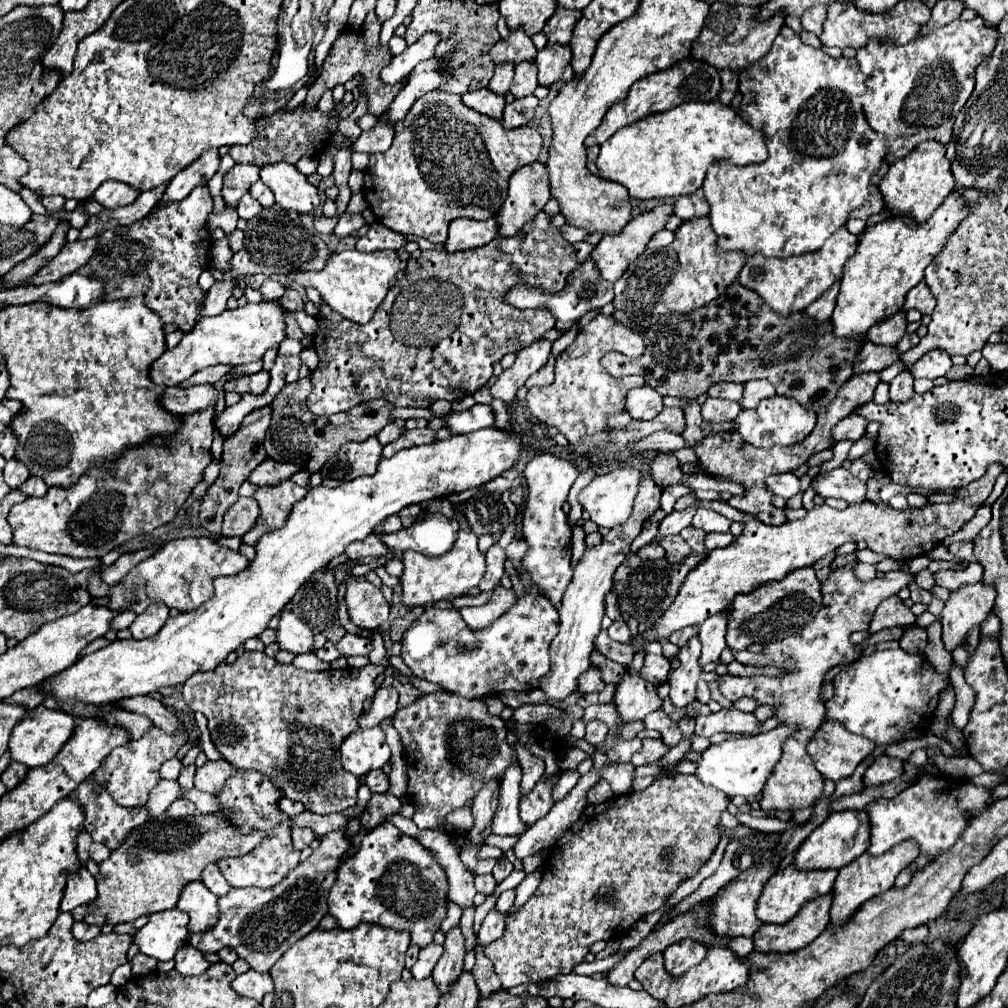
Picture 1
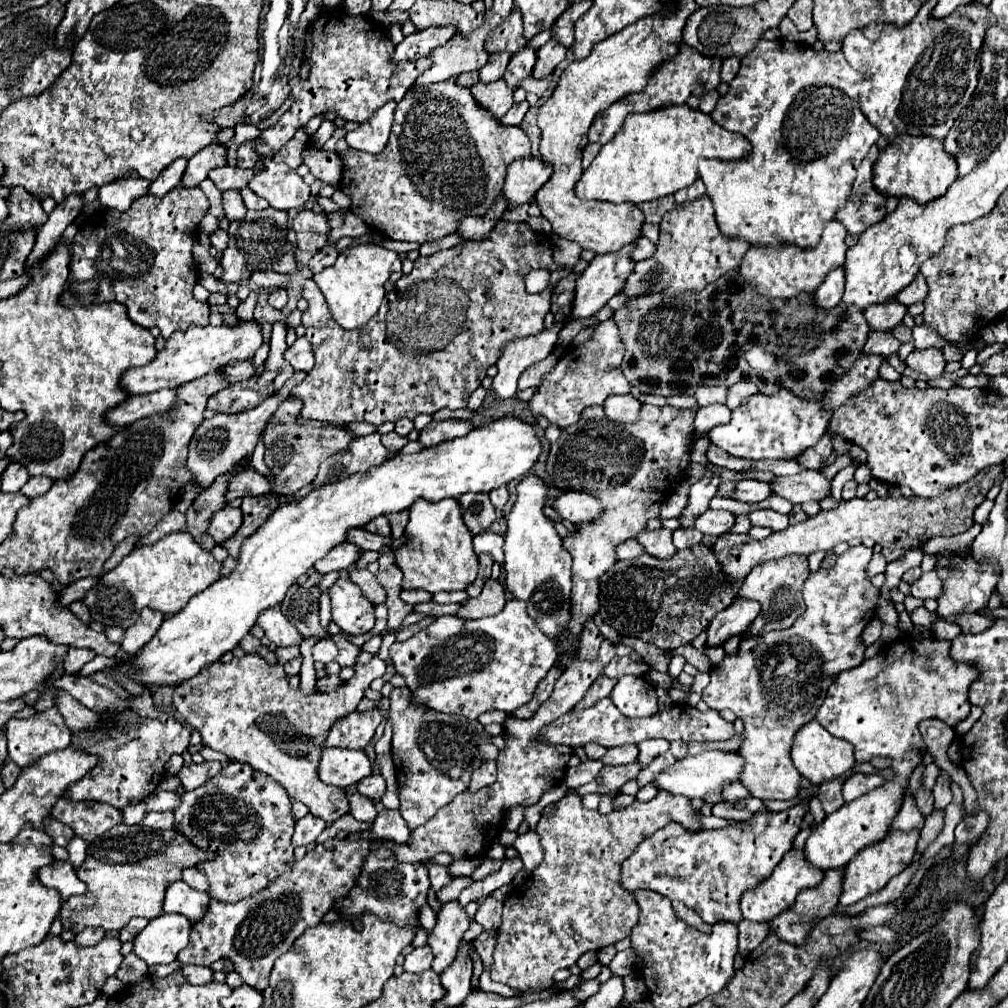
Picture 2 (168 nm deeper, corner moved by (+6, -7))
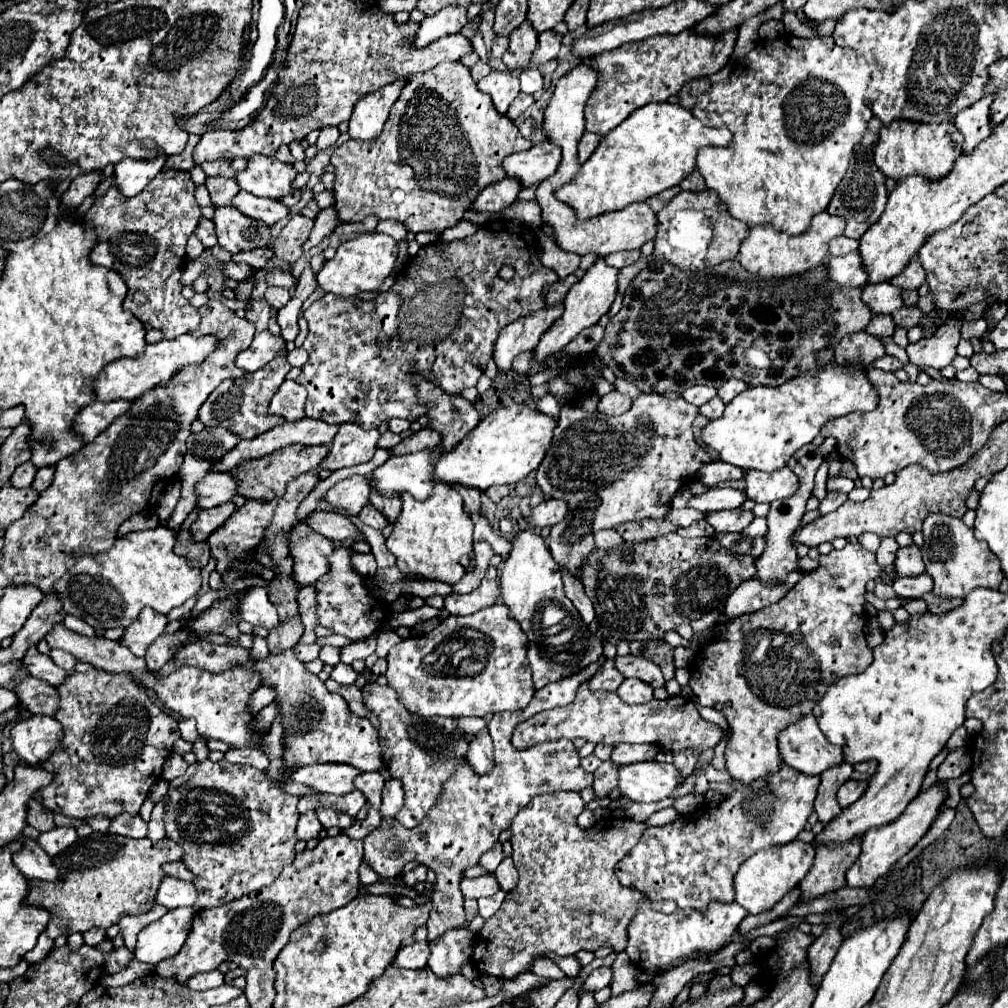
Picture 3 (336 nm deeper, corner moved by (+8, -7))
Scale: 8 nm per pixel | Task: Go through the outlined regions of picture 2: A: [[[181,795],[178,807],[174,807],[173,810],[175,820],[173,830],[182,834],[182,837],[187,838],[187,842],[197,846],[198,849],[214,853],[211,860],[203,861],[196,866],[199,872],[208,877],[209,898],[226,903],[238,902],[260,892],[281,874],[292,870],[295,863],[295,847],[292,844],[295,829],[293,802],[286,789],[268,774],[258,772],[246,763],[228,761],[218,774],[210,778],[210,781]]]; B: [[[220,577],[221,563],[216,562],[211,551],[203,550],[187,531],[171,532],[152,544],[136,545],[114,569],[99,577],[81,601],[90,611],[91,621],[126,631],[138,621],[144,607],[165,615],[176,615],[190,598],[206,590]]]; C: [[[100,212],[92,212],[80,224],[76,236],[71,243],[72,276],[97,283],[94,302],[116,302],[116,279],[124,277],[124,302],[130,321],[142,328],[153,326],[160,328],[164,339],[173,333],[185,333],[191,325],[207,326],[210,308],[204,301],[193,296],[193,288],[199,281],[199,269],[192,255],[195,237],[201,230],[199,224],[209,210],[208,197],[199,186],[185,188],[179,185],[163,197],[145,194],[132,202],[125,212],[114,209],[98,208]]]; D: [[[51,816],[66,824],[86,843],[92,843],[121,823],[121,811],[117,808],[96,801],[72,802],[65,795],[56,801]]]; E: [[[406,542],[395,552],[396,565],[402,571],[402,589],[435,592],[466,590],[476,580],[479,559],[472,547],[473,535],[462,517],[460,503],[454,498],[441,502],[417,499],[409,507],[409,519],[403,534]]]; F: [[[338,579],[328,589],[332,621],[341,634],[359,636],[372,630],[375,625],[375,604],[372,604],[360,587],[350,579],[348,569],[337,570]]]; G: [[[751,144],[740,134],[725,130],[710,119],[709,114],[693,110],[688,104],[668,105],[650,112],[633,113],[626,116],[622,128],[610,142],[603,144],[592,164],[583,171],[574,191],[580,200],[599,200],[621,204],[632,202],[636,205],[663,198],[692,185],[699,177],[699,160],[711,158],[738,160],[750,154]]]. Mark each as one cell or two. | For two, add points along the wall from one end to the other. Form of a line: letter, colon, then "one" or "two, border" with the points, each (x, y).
A: one
B: one
C: one
D: one
E: one
F: one
G: one

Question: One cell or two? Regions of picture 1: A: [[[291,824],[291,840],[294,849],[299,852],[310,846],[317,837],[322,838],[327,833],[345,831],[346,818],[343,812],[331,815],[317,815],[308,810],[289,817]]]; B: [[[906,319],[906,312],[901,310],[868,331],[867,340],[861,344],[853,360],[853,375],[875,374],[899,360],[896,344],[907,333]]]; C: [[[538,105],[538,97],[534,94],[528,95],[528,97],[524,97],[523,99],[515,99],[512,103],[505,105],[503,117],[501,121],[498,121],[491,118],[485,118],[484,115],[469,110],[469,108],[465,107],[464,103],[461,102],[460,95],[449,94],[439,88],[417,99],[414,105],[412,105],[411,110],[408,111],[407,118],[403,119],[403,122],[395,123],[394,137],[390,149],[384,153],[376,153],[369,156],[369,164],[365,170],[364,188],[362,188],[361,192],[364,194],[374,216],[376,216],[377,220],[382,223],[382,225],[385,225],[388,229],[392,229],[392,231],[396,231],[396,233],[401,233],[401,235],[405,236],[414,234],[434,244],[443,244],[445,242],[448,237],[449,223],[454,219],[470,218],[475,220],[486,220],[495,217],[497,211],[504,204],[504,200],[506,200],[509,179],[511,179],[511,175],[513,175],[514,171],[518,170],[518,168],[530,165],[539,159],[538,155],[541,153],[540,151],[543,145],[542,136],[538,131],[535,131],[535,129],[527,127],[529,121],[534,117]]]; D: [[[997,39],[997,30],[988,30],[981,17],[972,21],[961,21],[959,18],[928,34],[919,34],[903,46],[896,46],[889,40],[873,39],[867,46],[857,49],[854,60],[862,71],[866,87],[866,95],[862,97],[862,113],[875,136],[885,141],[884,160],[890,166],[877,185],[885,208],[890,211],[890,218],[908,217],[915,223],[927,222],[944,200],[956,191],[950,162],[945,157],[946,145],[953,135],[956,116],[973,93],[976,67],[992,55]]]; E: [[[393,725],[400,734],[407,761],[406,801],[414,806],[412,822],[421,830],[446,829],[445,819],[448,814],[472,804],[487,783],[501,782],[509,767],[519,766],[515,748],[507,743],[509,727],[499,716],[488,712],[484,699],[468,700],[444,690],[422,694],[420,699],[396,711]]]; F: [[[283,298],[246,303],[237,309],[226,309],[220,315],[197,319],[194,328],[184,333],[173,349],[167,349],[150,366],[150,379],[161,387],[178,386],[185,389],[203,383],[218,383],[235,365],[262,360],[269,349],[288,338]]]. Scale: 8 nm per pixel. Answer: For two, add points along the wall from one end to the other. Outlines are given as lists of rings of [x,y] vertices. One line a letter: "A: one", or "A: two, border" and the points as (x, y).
A: two, border (291, 828), (306, 827), (318, 836)
B: two, border (866, 340), (870, 340), (877, 345), (895, 346)
C: two, border (501, 121), (501, 124), (506, 129), (521, 125), (526, 126)
D: two, border (945, 146), (930, 139), (922, 142), (902, 158), (888, 165)
E: one
F: two, border (231, 367), (219, 364), (207, 366), (176, 385)

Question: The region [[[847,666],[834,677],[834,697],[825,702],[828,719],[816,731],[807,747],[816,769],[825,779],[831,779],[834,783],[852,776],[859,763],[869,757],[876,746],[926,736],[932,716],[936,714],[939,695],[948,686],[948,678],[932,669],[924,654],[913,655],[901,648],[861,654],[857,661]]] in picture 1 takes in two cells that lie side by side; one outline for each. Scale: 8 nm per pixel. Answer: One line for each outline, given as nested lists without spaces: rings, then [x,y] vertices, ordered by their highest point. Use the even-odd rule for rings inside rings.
[[[901,648],[876,650],[870,655],[861,654],[857,661],[847,666],[834,677],[834,697],[825,702],[826,716],[829,720],[841,723],[852,733],[867,737],[877,746],[917,739],[929,733],[932,716],[936,714],[939,703],[939,695],[947,688],[948,678],[932,669],[924,654],[913,655]]]
[[[827,719],[820,726],[819,731],[816,731],[814,737],[812,737],[807,751],[814,761],[816,769],[820,771],[820,774],[825,779],[831,779],[831,781],[837,783],[842,779],[847,779],[852,776],[854,770],[858,768],[859,763],[866,759],[866,757],[869,757],[876,746],[875,742],[867,737],[852,733],[844,725],[841,725],[841,723]]]

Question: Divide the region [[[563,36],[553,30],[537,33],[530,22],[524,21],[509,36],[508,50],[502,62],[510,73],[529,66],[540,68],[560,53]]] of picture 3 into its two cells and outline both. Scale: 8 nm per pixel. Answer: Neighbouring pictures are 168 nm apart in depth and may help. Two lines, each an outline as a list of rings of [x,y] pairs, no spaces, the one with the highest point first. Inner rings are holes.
[[[524,21],[509,36],[508,50],[502,56],[502,62],[510,73],[525,70],[531,66],[532,53],[535,52],[539,33],[535,32],[530,22]]]
[[[553,30],[539,33],[535,52],[532,53],[531,66],[540,68],[560,53],[563,36]]]

